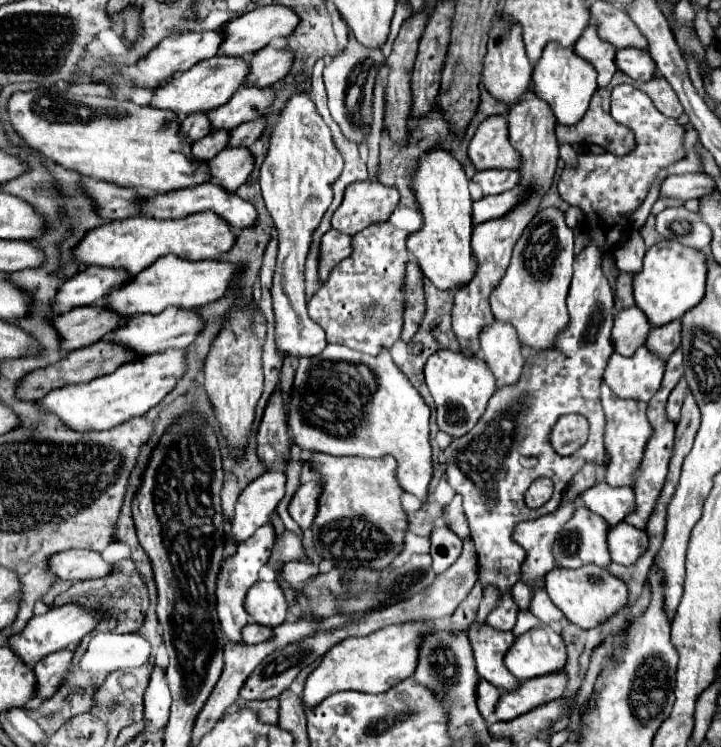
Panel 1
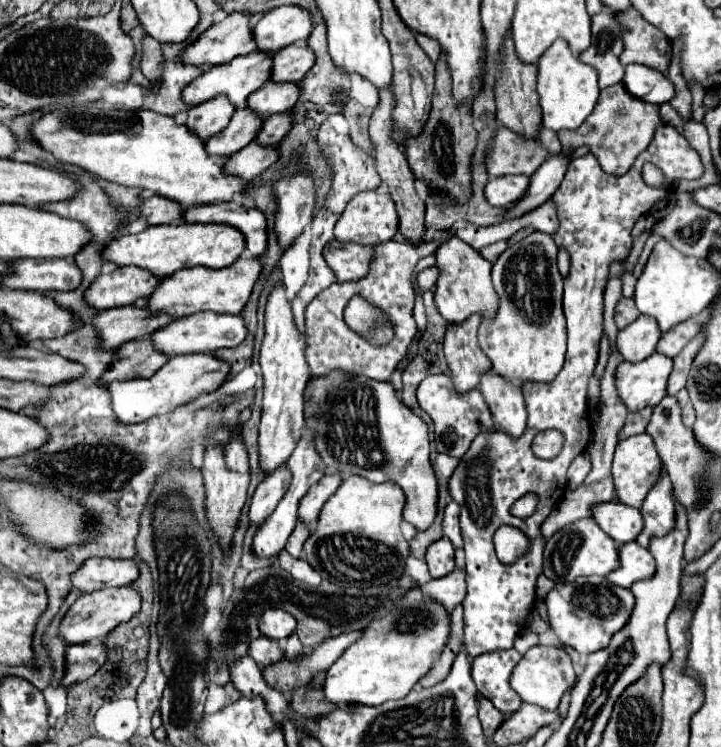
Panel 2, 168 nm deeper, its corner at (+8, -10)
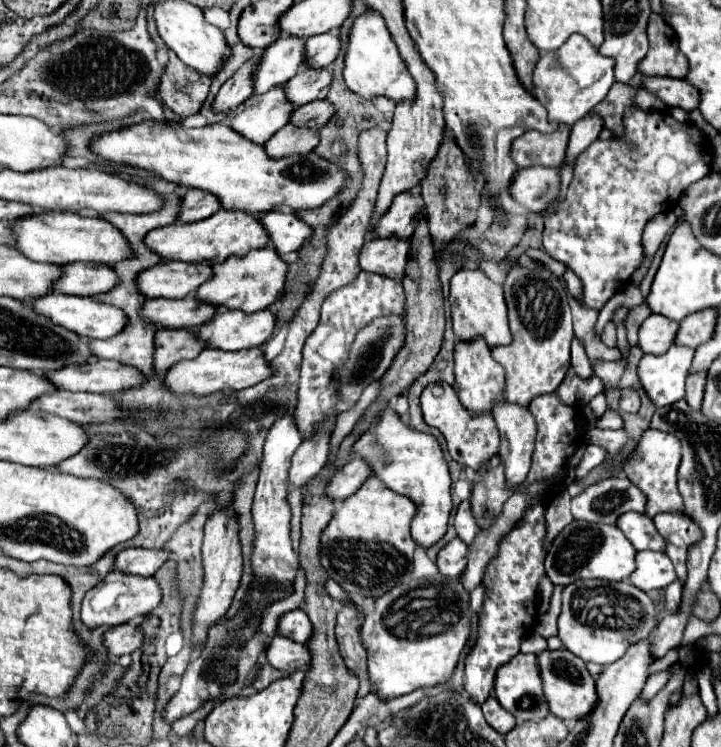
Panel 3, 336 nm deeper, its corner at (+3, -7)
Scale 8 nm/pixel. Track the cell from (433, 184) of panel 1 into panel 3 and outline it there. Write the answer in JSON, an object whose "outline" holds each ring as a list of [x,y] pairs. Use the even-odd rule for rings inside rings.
{"outline":[[[466,268],[458,270],[450,280],[448,300],[452,304],[452,322],[454,322],[454,334],[458,340],[472,340],[476,334],[482,334],[490,348],[498,344],[510,344],[512,334],[508,330],[502,286],[490,280],[480,268],[478,270],[466,270]]]}

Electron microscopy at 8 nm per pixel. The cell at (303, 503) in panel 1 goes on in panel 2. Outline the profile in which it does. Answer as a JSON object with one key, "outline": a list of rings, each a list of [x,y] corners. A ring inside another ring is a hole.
{"outline":[[[333,473],[333,475],[323,475],[319,483],[315,483],[307,495],[301,499],[299,503],[299,519],[305,521],[307,525],[313,525],[317,523],[317,517],[319,517],[319,511],[321,507],[325,505],[325,501],[337,491],[337,487],[341,485],[341,475],[339,473]]]}

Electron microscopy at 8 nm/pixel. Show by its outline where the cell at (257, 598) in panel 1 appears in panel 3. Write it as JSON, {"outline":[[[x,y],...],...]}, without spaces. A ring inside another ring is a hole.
{"outline":[[[300,608],[290,610],[286,614],[280,616],[278,620],[278,632],[294,642],[308,642],[310,634],[312,634],[312,622],[308,620],[306,612],[302,612]]]}

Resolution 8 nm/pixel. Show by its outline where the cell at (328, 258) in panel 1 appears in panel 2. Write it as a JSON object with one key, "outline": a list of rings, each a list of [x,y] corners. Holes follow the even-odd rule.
{"outline":[[[333,241],[333,245],[325,247],[323,255],[335,271],[337,281],[357,281],[369,273],[369,263],[373,261],[373,247]]]}

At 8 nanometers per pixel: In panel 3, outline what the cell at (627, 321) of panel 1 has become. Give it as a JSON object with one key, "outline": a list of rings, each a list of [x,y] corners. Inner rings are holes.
{"outline":[[[650,314],[638,330],[638,348],[644,354],[660,356],[674,344],[676,330],[678,324],[674,324],[674,320],[662,314]]]}

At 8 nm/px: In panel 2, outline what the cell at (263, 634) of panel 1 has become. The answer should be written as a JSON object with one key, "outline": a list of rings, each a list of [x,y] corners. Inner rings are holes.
{"outline":[[[259,637],[249,647],[249,657],[253,657],[259,663],[259,667],[277,663],[277,659],[281,659],[281,655],[285,655],[285,651],[279,647],[277,641],[273,641],[269,637]]]}

